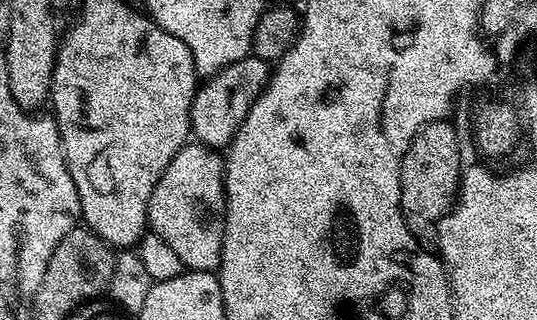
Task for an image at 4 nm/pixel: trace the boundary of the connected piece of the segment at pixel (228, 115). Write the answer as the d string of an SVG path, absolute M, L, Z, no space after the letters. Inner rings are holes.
M248 56L225 67L221 72L208 77L207 82L195 91L191 105L191 132L194 141L200 146L210 146L212 150L222 151L230 146L232 138L239 130L245 116L253 104L263 94L271 80L272 67L265 60Z

